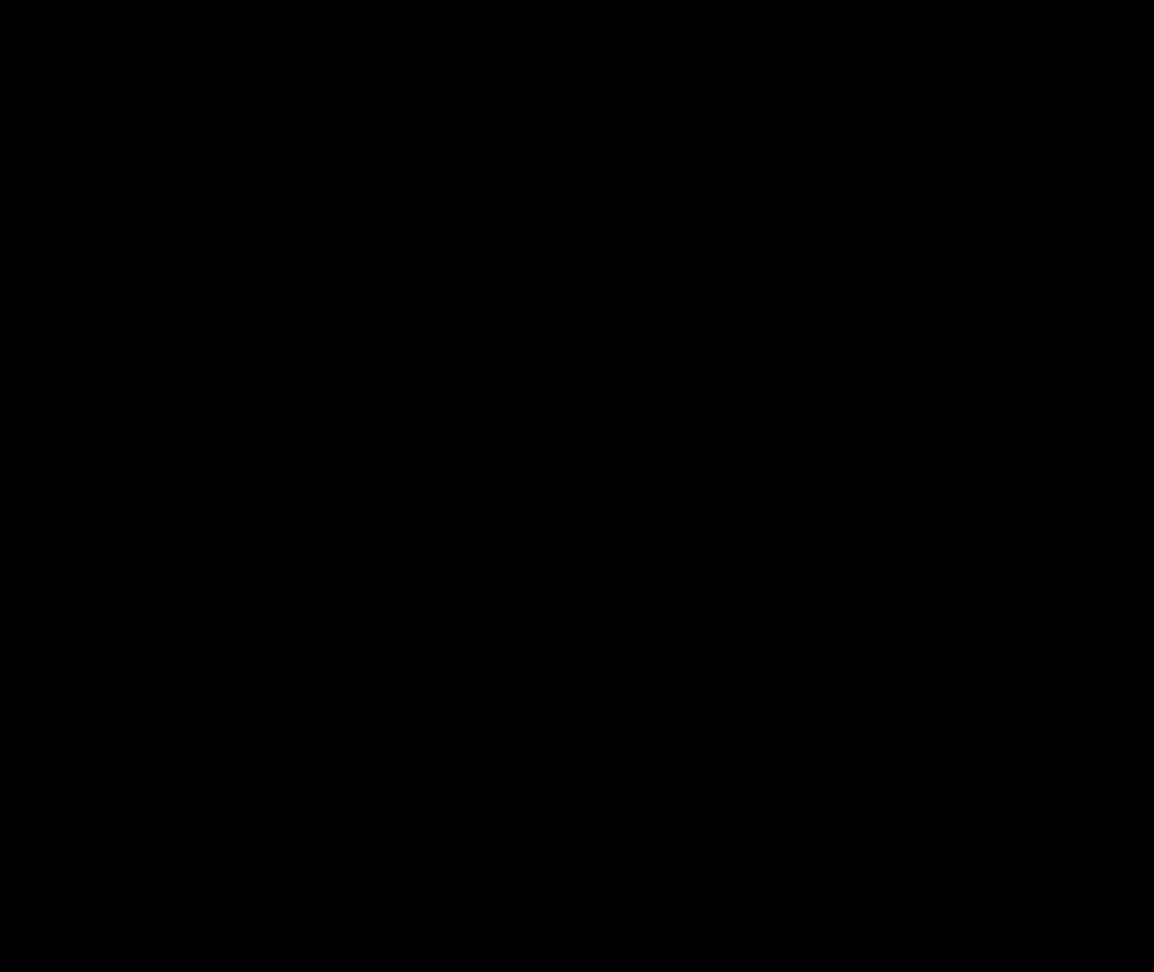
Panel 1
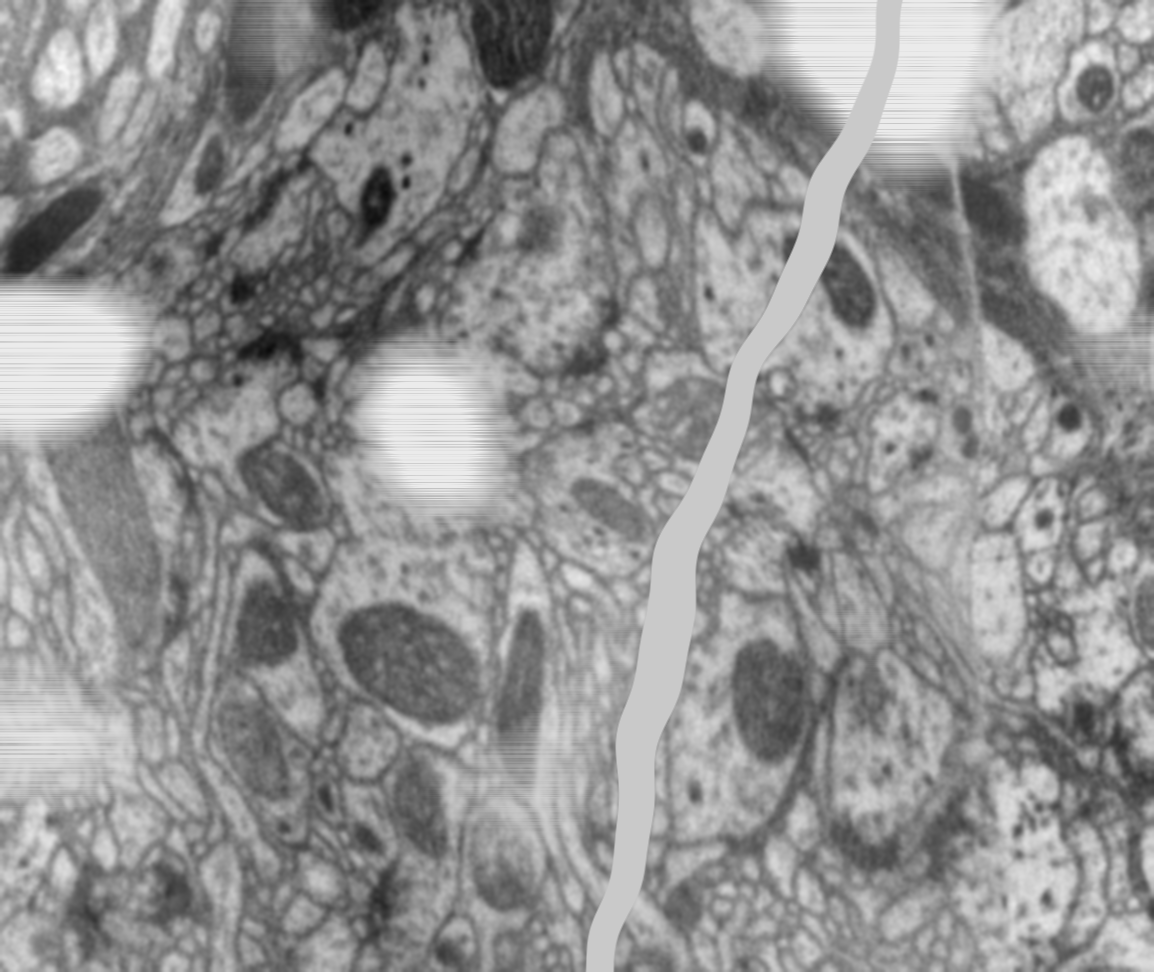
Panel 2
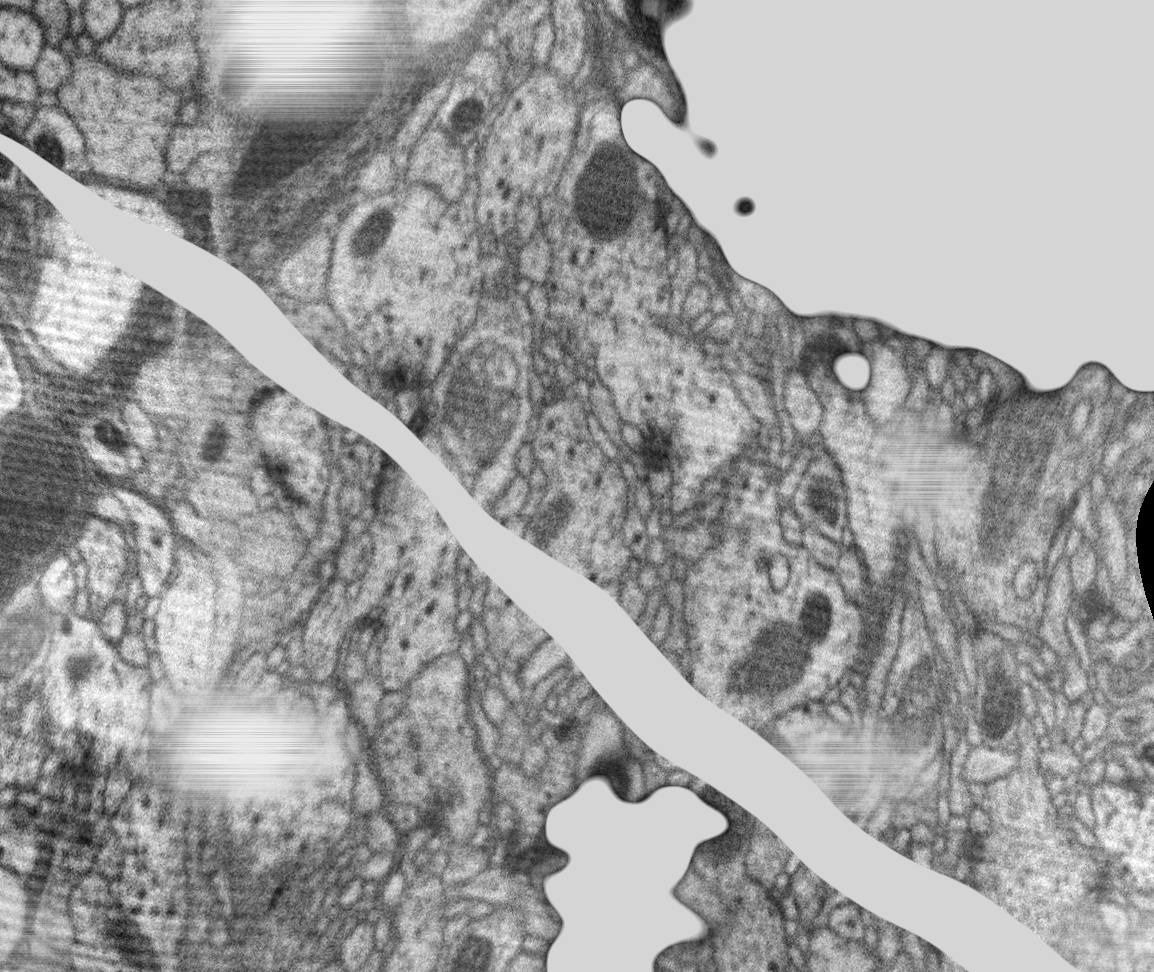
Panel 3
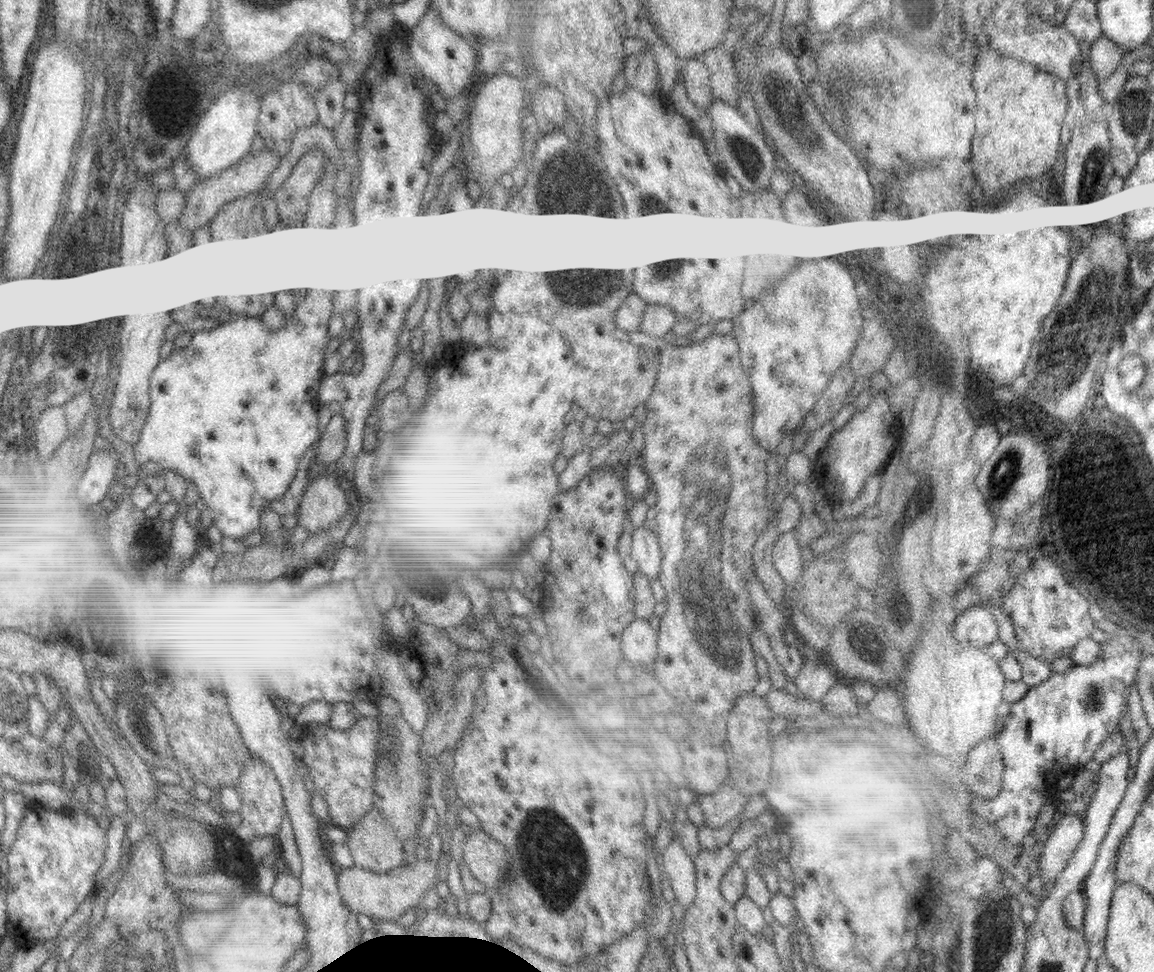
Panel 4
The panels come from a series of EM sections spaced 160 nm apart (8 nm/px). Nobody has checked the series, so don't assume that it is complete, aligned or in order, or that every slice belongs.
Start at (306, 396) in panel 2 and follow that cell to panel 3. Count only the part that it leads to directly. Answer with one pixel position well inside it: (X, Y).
(804, 407)

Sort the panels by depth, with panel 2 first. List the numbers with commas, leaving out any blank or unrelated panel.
2, 3, 4

